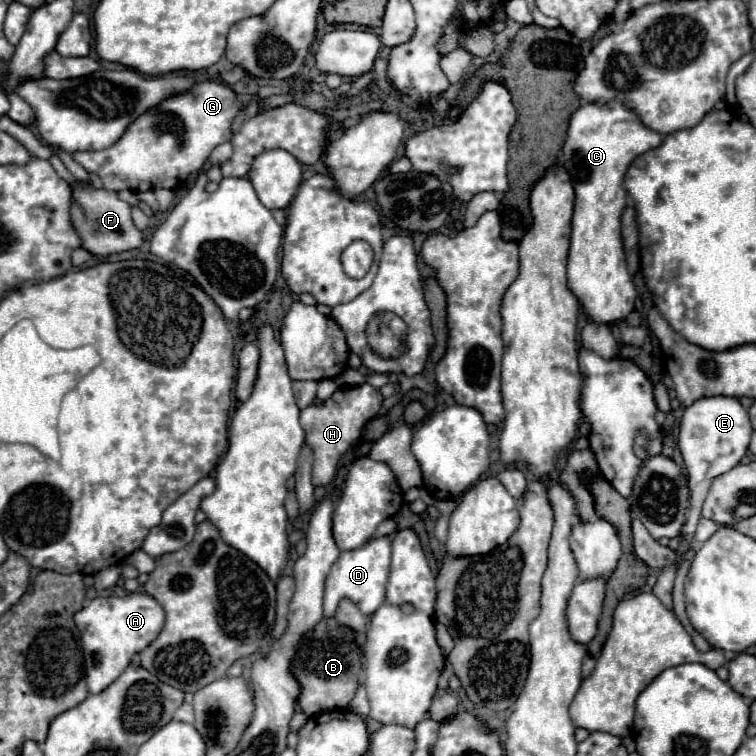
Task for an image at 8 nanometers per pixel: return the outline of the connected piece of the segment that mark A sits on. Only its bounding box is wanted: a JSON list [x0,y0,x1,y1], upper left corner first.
[75,591,163,693]

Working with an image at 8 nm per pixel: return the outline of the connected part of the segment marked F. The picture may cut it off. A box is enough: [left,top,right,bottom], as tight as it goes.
[71,183,143,255]

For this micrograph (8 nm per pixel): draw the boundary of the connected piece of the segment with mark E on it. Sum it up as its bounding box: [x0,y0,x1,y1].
[677,397,753,561]

